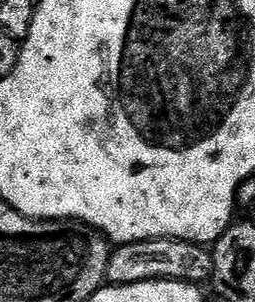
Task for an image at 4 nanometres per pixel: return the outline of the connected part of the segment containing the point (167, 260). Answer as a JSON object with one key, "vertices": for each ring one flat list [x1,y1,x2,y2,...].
{"vertices":[[153,238,139,242,123,242,110,252,106,282,111,286,127,286,141,282,181,280,191,284,209,283,214,273,213,253,203,243,175,238]]}

